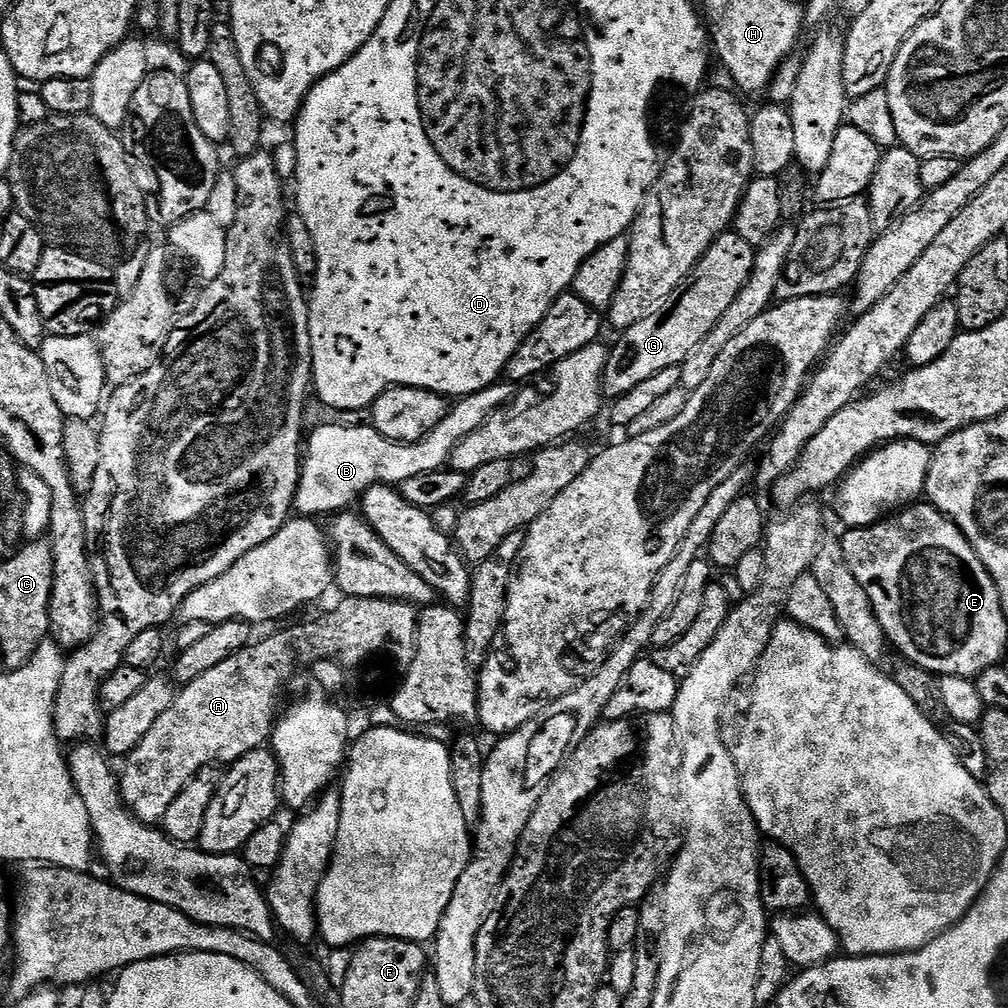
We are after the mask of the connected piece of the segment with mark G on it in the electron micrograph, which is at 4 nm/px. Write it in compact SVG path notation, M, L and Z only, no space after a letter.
M735 230L721 234L712 243L710 250L700 259L700 263L696 265L694 279L675 297L671 307L658 316L651 316L634 326L623 329L621 336L624 337L617 342L616 348L614 344L611 349L608 369L604 372L607 395L612 398L622 397L642 382L646 382L648 378L654 378L662 370L681 367L686 360L690 359L701 342L720 325L721 318L732 309L733 302L740 297L744 287L752 279L752 273L755 272L757 266L756 254L757 249L754 245L746 242L746 238L742 238Z

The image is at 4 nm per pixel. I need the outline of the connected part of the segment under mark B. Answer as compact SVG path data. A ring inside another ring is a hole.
M497 382L486 390L457 399L451 405L448 417L428 436L412 444L399 444L386 438L374 426L352 427L343 422L328 424L313 436L311 433L300 469L295 511L304 518L321 518L327 512L340 514L351 509L348 507L376 484L399 486L406 478L414 478L417 474L441 471L451 461L456 447L487 424L492 413L509 403L507 386L507 383Z

